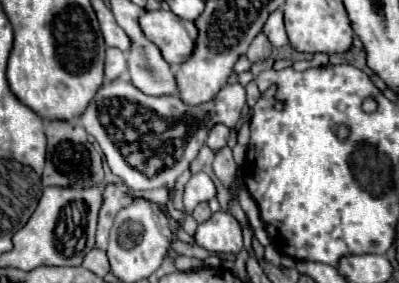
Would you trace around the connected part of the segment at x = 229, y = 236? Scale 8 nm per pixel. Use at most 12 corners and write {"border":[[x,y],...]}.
{"border":[[214,212],[194,232],[210,254],[238,254],[242,228]]}

